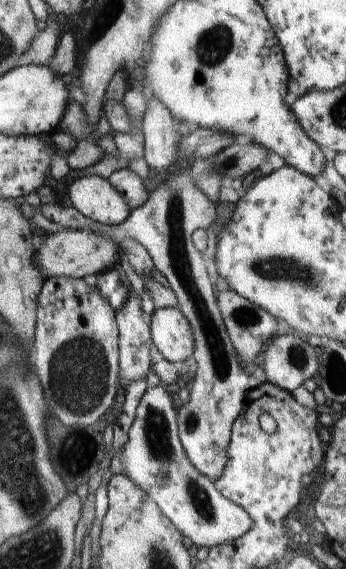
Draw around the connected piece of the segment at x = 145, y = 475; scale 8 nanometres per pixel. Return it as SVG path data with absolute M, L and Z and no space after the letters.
M162 384L147 388L121 456L123 474L160 507L162 514L198 548L212 548L242 536L254 522L249 514L223 497L215 484L191 465L179 439L177 411Z

